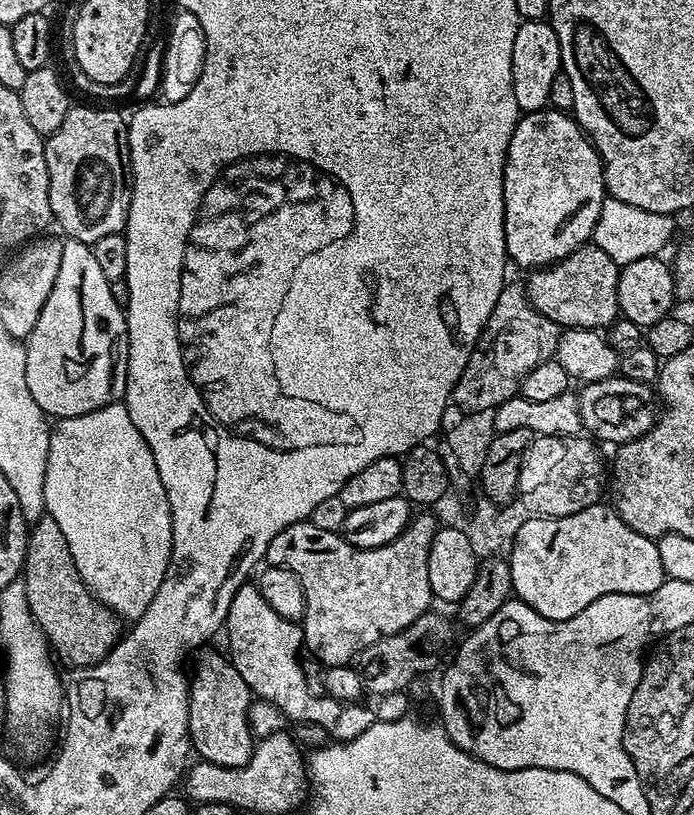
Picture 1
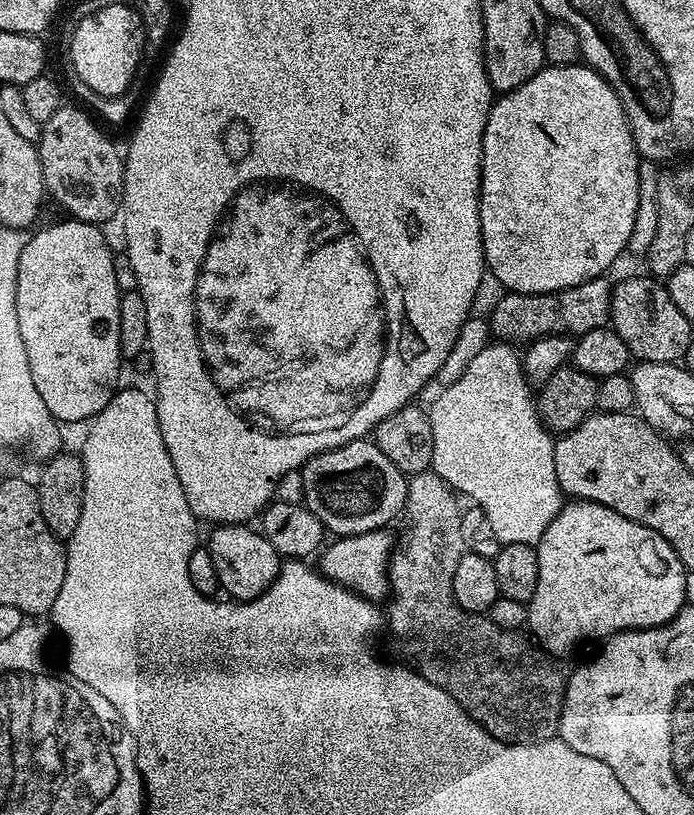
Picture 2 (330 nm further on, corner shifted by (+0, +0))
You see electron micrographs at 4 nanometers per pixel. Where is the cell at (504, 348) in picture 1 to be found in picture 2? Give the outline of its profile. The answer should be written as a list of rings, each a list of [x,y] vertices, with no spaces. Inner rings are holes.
[[[607,275],[595,276],[593,280],[582,282],[573,288],[564,288],[561,292],[544,292],[541,296],[526,296],[523,294],[504,294],[496,304],[496,309],[490,315],[491,335],[504,342],[531,342],[540,336],[550,334],[579,337],[585,332],[595,328],[603,328],[609,323],[612,314],[612,289],[613,281],[608,281]]]

